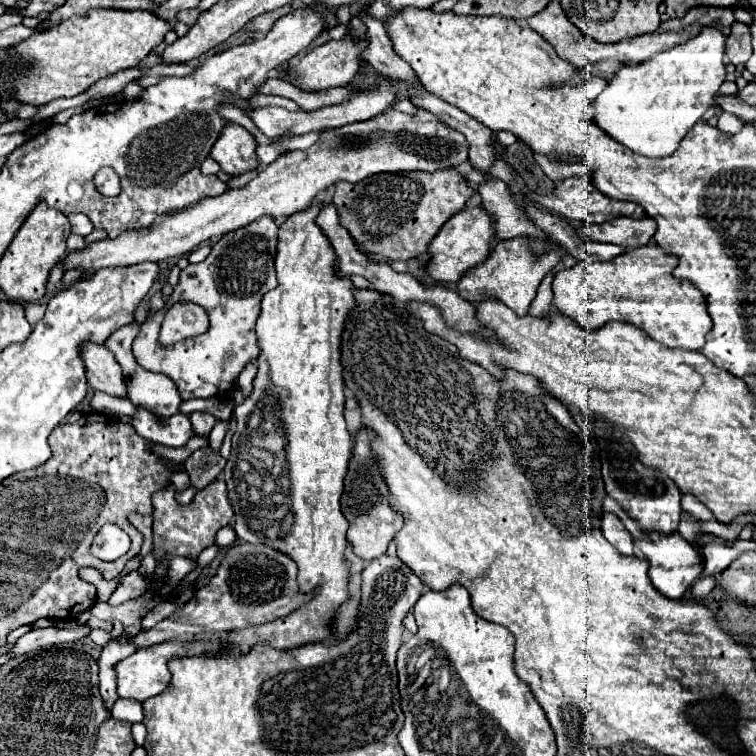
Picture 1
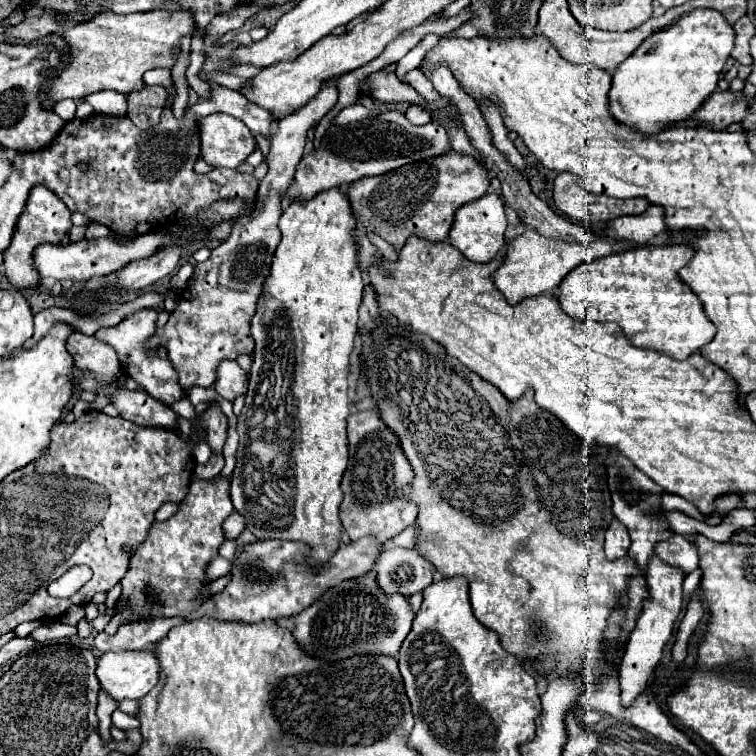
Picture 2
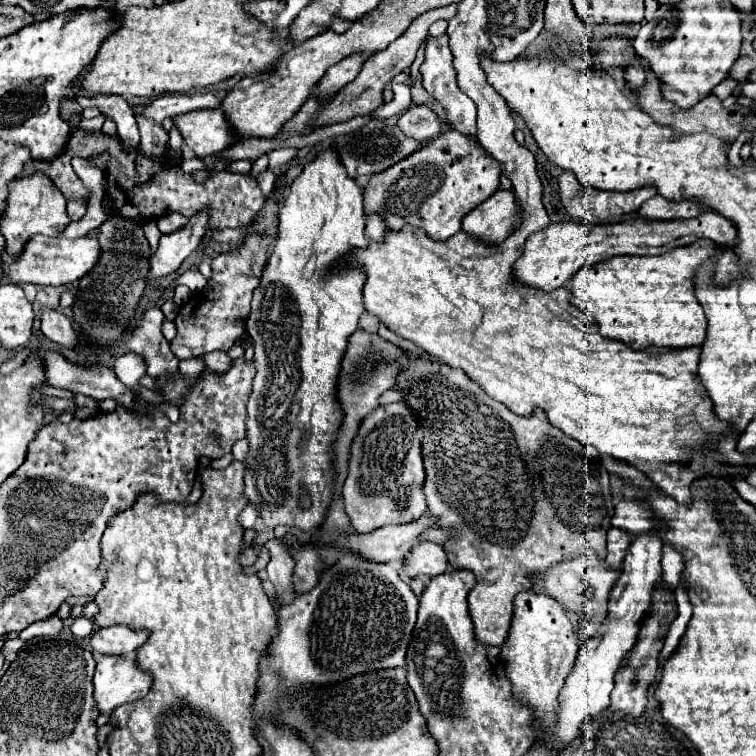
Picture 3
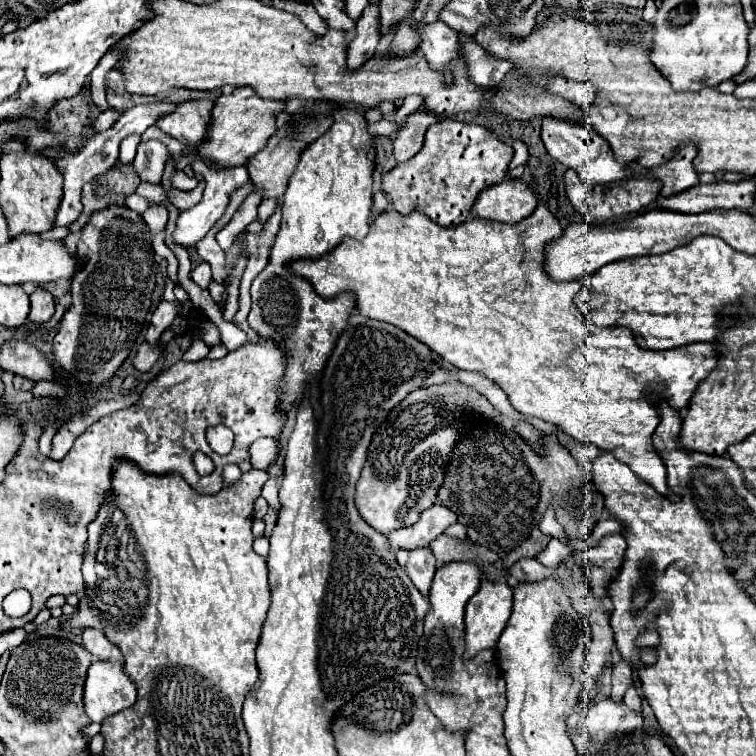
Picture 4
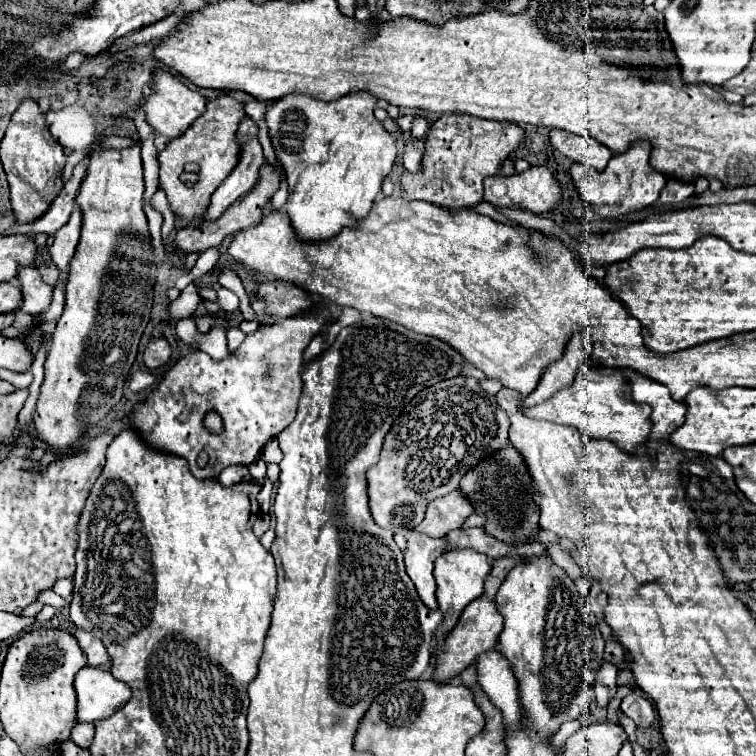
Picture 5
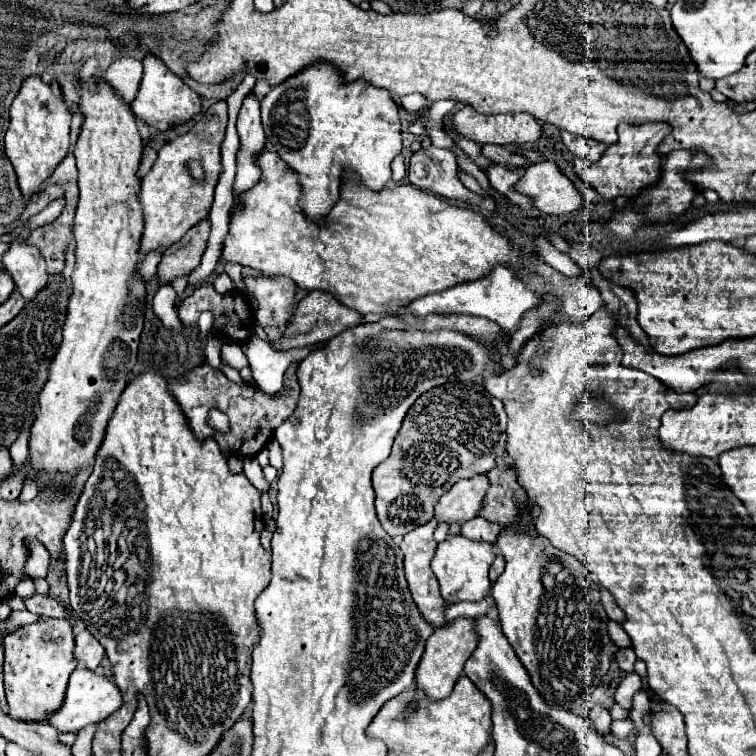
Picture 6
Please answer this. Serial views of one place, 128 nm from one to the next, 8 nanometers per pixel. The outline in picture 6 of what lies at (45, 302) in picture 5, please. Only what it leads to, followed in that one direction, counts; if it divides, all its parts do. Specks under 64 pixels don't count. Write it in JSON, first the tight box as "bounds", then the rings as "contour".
{"bounds":[2,242,48,300],"contour":[[[10,242],[8,252],[2,256],[2,264],[26,300],[32,300],[48,282],[46,260],[42,252],[28,242]]]}

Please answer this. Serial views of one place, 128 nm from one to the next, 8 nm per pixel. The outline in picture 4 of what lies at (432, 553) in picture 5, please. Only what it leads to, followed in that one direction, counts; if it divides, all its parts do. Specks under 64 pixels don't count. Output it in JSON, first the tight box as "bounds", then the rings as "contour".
{"bounds":[406,546,436,596],"contour":[[[428,546],[416,548],[410,552],[406,570],[408,570],[408,576],[414,582],[414,586],[420,590],[420,594],[428,596],[430,584],[434,578],[434,570],[436,570],[436,556],[432,556],[432,552],[428,552]]]}

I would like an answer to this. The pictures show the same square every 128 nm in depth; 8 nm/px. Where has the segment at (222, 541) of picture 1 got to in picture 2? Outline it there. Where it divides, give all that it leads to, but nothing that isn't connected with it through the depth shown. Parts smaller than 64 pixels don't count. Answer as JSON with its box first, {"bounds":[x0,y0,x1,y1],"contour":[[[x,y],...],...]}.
{"bounds":[224,512,246,538],"contour":[[[234,512],[232,516],[228,516],[228,520],[224,522],[226,538],[238,538],[244,528],[246,528],[246,520],[244,520],[244,516],[238,514],[238,512]]]}

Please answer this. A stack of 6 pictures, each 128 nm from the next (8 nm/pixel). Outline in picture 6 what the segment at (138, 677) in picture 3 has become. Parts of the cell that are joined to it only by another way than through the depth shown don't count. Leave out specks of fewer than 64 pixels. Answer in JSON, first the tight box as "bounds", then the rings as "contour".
{"bounds":[44,668,122,734],"contour":[[[76,668],[72,672],[72,676],[70,676],[70,682],[68,682],[68,688],[66,688],[66,698],[64,698],[62,706],[56,712],[48,712],[44,722],[54,726],[58,732],[76,734],[82,728],[86,728],[88,724],[102,722],[112,712],[116,712],[120,706],[122,706],[122,694],[120,694],[116,684],[112,684],[106,676],[100,676],[100,674],[92,672],[92,670]]]}

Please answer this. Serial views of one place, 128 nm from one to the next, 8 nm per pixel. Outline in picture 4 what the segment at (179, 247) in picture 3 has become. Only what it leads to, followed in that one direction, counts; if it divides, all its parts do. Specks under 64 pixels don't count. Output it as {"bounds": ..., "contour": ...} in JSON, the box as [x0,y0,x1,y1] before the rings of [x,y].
{"bounds":[174,161,248,246],"contour":[[[195,161],[192,163],[192,170],[203,175],[206,180],[206,188],[204,188],[204,198],[194,206],[188,208],[184,212],[180,212],[178,222],[176,222],[176,230],[174,230],[174,240],[176,244],[182,246],[194,246],[196,242],[200,242],[206,232],[222,218],[222,214],[226,212],[226,206],[230,202],[230,196],[234,190],[238,190],[240,186],[244,186],[248,182],[248,170],[244,166],[237,166],[236,168],[228,168],[228,170],[214,170],[209,168],[202,161]]]}

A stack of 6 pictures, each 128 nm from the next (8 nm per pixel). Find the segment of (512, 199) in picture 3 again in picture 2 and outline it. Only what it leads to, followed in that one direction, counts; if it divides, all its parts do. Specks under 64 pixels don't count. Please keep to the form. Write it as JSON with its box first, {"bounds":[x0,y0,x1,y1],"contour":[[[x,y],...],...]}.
{"bounds":[448,192,508,262],"contour":[[[494,192],[478,198],[476,202],[464,204],[460,208],[460,212],[456,212],[456,216],[454,216],[454,224],[452,224],[448,242],[452,246],[456,246],[472,262],[488,262],[488,260],[492,260],[506,244],[504,232],[508,228],[508,220],[506,220],[504,208],[506,208],[504,198],[500,194],[494,194]]]}

